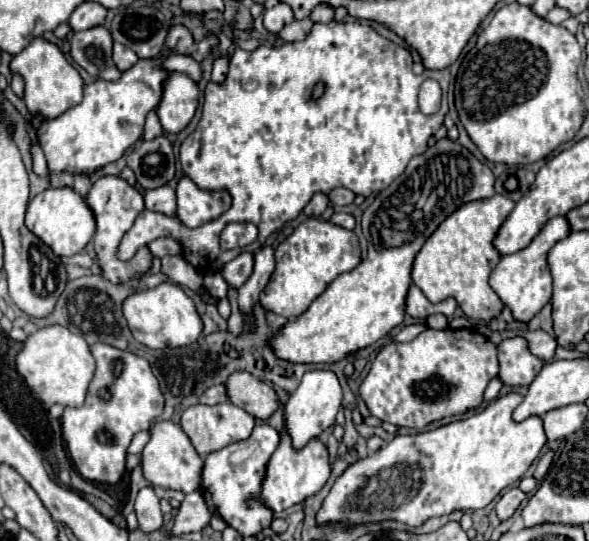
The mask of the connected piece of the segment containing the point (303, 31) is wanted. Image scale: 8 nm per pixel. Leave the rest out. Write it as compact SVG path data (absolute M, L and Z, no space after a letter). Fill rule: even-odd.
M311 19L293 21L293 23L289 23L289 29L283 29L279 33L279 37L285 39L285 41L303 41L309 35L311 27L313 27L313 21Z

